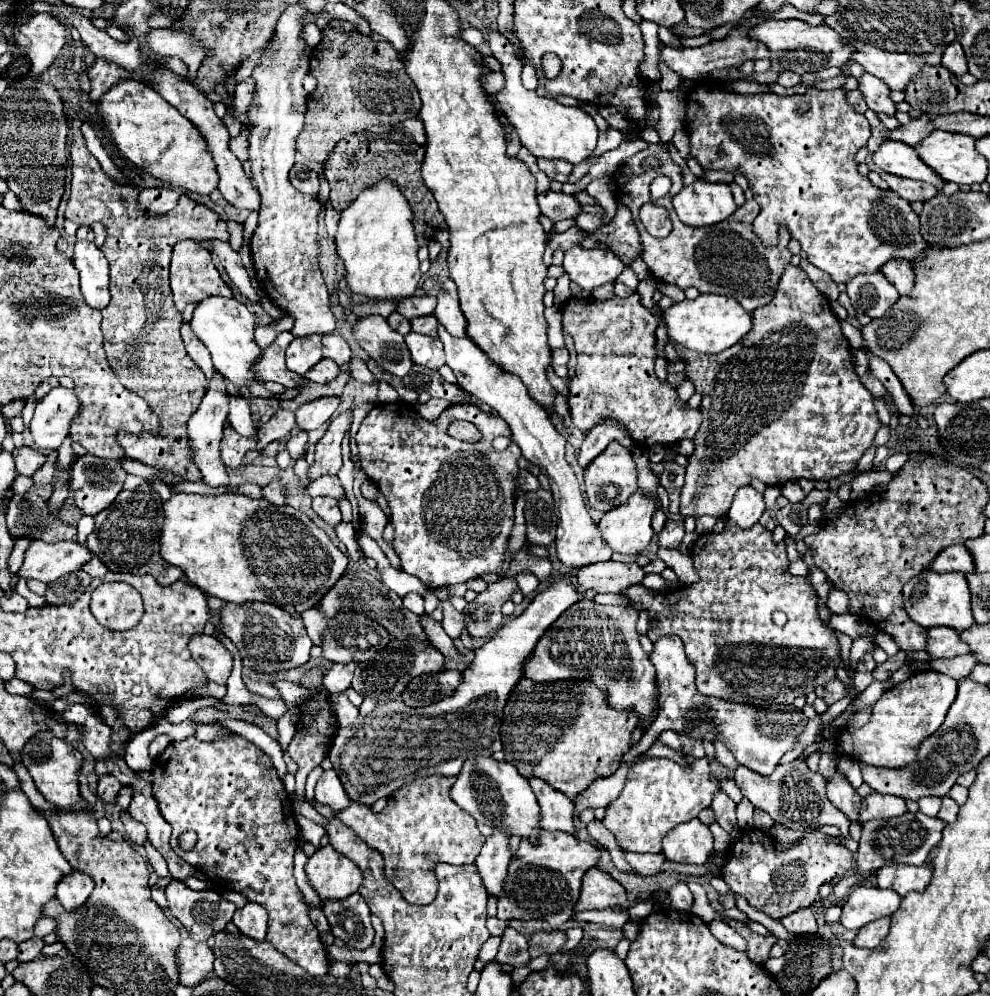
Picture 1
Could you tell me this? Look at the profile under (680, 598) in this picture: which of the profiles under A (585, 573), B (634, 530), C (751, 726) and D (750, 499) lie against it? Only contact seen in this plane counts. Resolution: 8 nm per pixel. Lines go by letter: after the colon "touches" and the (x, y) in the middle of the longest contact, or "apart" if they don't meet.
A: touches (630, 586)
B: apart
C: touches (687, 659)
D: touches (740, 527)

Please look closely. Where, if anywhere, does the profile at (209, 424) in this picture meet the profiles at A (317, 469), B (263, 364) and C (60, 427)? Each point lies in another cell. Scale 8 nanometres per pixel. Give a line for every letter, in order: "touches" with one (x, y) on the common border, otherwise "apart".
A: apart
B: apart
C: apart

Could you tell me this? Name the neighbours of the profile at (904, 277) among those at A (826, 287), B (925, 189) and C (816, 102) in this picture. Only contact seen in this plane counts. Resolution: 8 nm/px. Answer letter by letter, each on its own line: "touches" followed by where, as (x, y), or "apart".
A: apart
B: apart
C: touches (894, 259)

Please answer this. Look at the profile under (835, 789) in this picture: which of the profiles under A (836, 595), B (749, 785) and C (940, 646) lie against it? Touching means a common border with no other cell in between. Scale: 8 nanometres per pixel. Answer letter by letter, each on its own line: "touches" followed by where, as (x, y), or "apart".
A: apart
B: touches (834, 804)
C: apart

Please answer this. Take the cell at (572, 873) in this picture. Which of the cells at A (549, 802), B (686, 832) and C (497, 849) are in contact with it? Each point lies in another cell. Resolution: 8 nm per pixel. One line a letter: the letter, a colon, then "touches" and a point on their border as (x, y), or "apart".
A: touches (556, 830)
B: apart
C: touches (505, 876)

